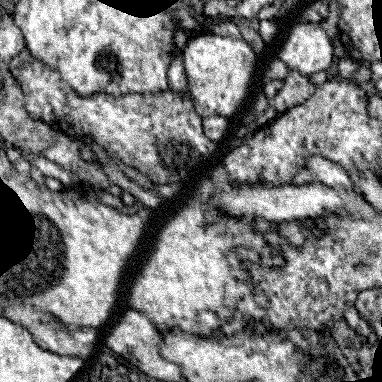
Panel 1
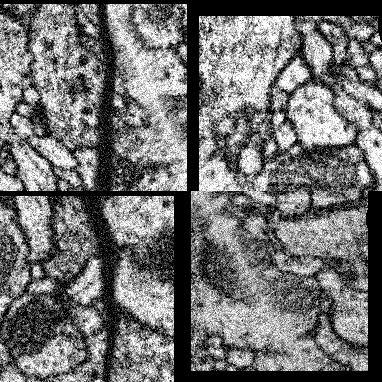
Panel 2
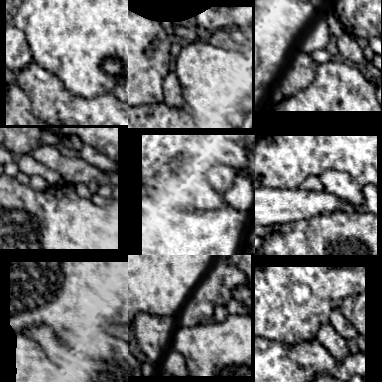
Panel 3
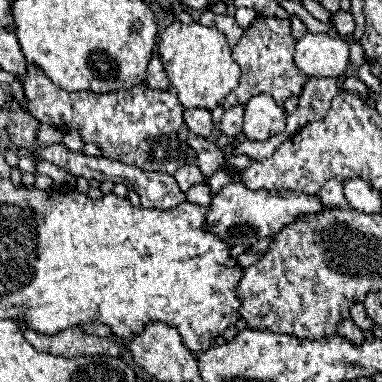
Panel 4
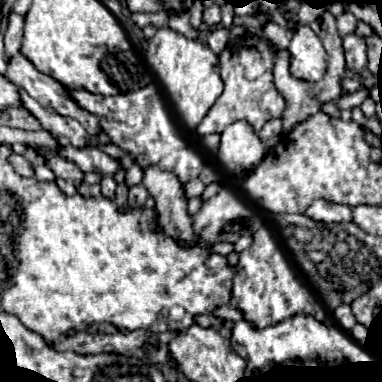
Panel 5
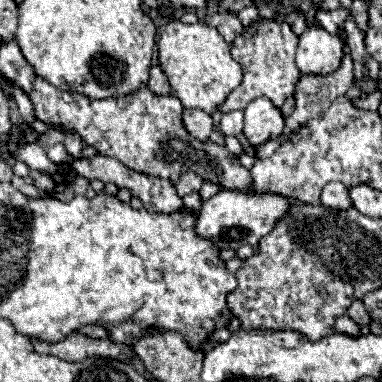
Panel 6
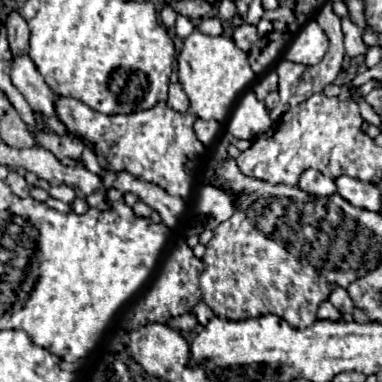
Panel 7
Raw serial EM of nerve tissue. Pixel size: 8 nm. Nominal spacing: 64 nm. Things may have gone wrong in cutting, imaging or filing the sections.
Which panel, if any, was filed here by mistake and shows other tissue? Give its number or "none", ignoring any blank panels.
2

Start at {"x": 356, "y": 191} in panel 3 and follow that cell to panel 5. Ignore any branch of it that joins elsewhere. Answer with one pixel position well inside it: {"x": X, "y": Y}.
{"x": 380, "y": 220}

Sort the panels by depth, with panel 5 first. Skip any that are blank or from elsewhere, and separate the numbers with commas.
5, 7, 6, 4, 3, 1

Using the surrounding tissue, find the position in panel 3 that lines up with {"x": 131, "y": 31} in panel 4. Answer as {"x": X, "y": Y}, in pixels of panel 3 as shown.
{"x": 143, "y": 52}

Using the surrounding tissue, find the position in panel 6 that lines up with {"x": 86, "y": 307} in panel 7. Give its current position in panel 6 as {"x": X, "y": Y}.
{"x": 66, "y": 294}

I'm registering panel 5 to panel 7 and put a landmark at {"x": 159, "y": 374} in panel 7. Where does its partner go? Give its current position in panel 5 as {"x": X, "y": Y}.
{"x": 192, "y": 376}

